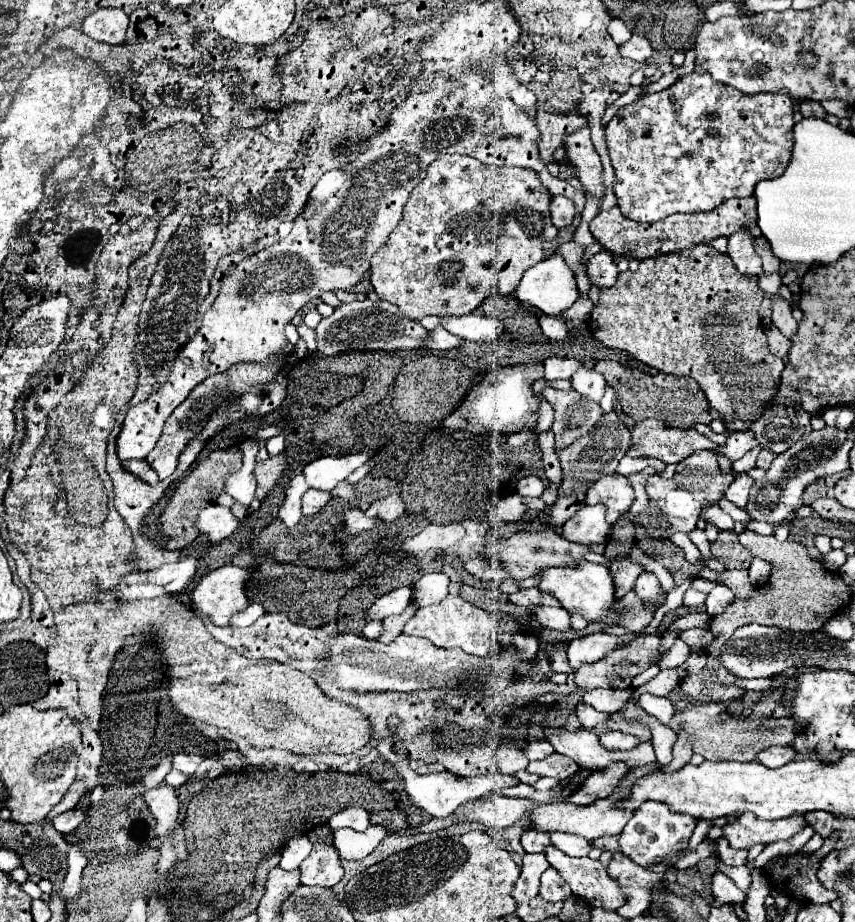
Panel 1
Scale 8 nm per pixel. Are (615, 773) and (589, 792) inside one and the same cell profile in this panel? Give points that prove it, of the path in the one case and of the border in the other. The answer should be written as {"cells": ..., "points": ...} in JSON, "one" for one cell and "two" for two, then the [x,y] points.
{"cells":"one","points":[[602,783]]}

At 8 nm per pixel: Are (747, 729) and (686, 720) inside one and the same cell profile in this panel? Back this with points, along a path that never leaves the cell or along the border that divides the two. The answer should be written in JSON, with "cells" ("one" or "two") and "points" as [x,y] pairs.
{"cells":"one","points":[[717,726]]}

